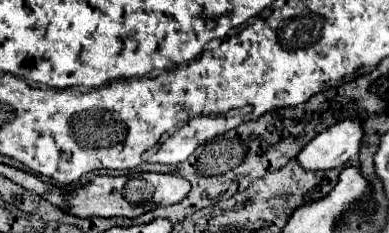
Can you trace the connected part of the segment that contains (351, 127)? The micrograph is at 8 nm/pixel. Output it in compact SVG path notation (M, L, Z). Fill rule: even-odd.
M342 120L310 140L296 160L304 170L332 170L348 162L360 150L362 126L358 120Z

